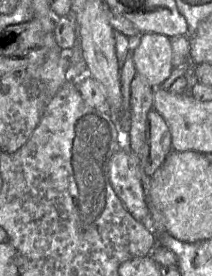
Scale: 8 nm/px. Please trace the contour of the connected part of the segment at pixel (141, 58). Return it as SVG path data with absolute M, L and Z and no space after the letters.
M145 33L141 37L130 38L129 51L132 48L135 48L133 60L137 73L142 75L153 89L161 88L173 69L171 39L163 34Z

